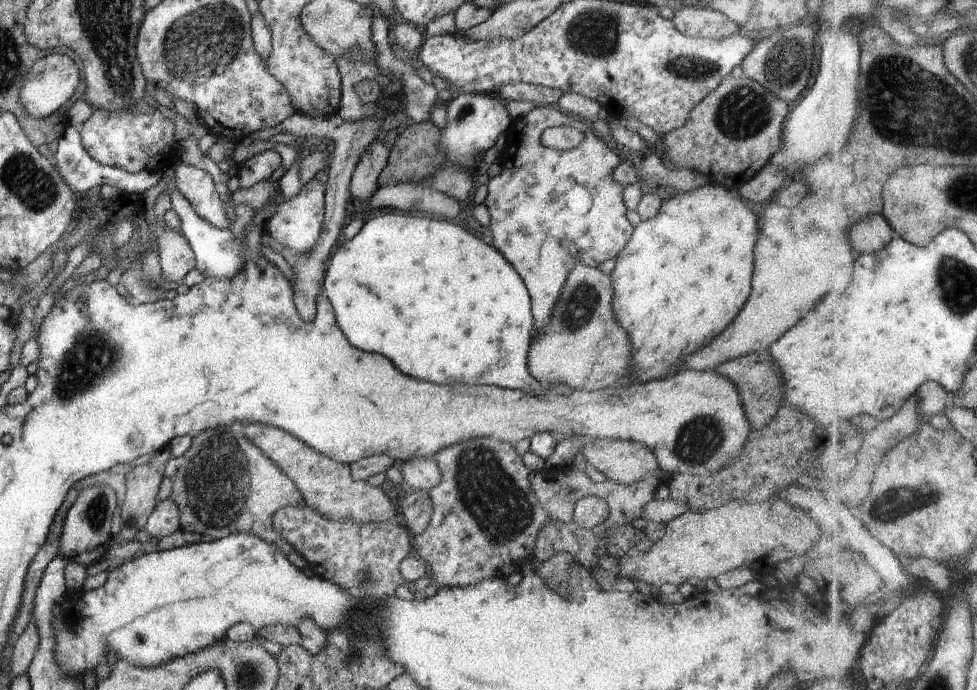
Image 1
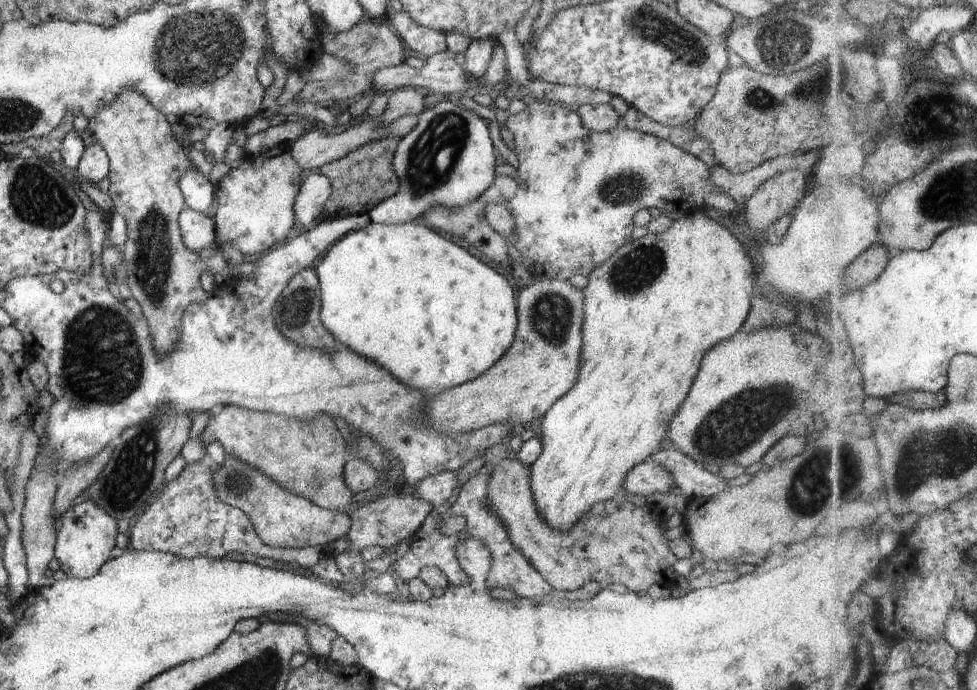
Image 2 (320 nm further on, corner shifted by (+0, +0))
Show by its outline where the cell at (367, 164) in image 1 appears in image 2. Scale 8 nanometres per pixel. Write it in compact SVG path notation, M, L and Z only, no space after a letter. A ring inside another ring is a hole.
M398 89L388 94L389 101L380 118L389 123L400 117L419 114L424 111L424 95L416 89Z

